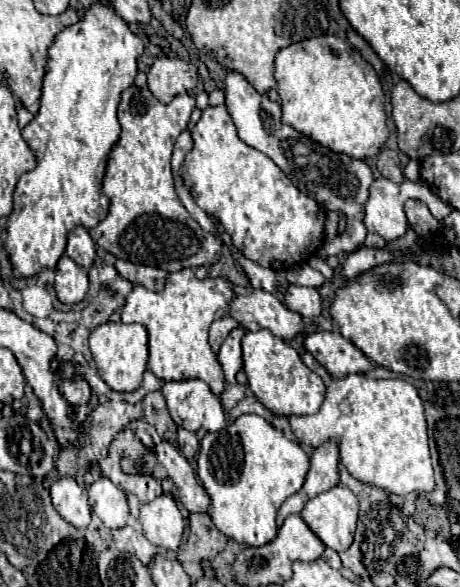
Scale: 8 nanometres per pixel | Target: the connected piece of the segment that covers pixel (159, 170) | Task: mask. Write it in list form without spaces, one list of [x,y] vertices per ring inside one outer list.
[[[128,87],[122,93],[122,101],[118,105],[118,119],[122,125],[120,139],[108,153],[106,173],[102,179],[102,193],[110,199],[110,213],[104,221],[98,223],[98,231],[102,233],[102,247],[118,259],[126,259],[140,265],[152,265],[164,271],[180,271],[186,267],[210,267],[220,259],[222,243],[216,241],[210,233],[206,233],[196,219],[186,211],[174,191],[174,179],[170,171],[170,155],[178,135],[188,127],[190,113],[196,107],[196,99],[192,95],[178,95],[168,105],[156,101],[148,87]]]

